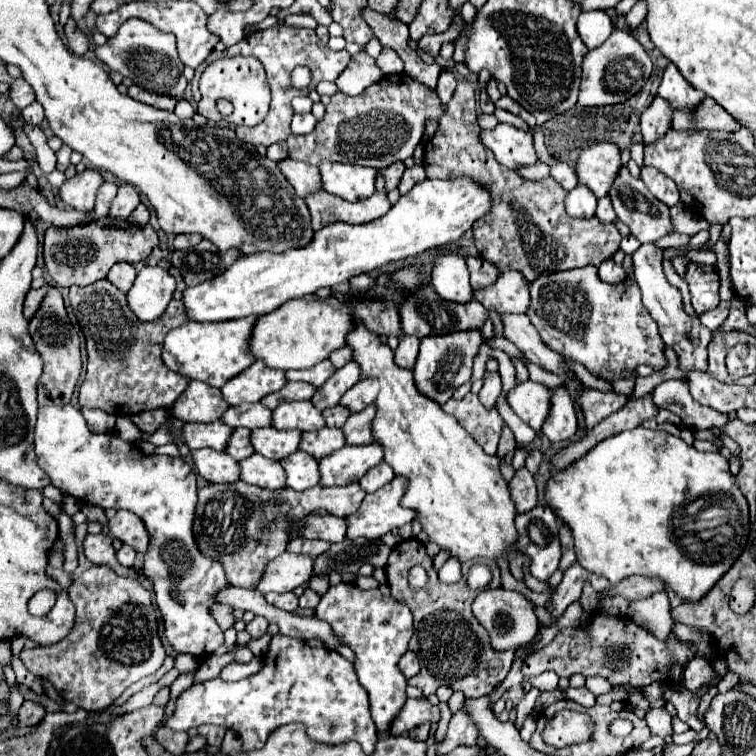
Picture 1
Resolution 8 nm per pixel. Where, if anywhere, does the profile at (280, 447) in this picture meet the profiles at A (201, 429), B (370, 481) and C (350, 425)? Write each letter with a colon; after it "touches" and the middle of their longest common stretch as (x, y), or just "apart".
A: apart
B: apart
C: apart

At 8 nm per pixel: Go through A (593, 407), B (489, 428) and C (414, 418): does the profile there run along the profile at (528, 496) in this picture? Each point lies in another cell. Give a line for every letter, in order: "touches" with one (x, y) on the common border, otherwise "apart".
A: apart
B: apart
C: touches (511, 499)

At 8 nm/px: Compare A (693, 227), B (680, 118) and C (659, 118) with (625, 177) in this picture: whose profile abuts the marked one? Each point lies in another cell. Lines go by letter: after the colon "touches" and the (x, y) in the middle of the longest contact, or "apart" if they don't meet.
A: touches (671, 220)
B: apart
C: apart

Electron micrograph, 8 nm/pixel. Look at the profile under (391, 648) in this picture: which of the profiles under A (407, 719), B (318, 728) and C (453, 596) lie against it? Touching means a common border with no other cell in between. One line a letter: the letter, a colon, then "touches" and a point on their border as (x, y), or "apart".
A: touches (396, 714)
B: touches (367, 697)
C: touches (411, 613)

